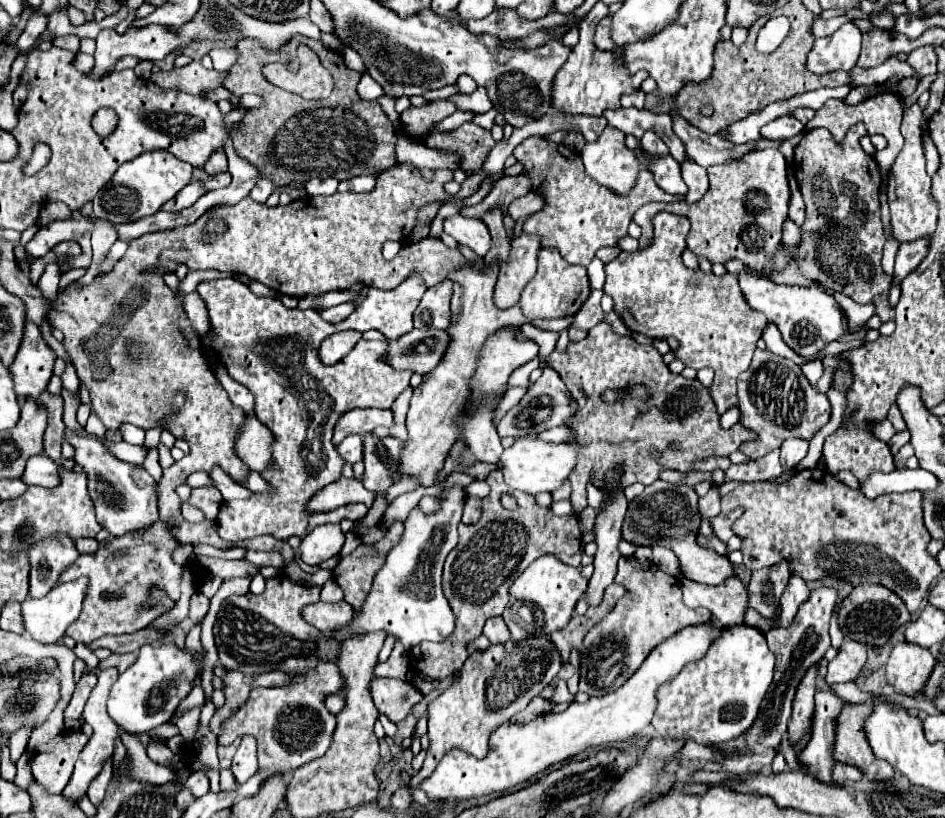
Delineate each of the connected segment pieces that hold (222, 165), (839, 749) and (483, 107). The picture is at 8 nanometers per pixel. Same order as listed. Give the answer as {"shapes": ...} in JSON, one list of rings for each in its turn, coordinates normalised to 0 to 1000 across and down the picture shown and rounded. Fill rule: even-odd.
{"shapes":[[[[236,181],[228,183],[223,188],[223,193],[219,196],[219,213],[225,213],[225,210],[236,210],[240,208],[240,193],[238,193],[238,186]]],[[[894,861],[890,873],[884,878],[884,912],[881,927],[892,934],[907,934],[915,939],[915,951],[920,954],[941,954],[947,949],[947,941],[937,932],[924,924],[915,895],[911,895],[911,880],[920,875],[917,861]]],[[[505,108],[505,112],[501,112],[496,117],[486,117],[486,115],[483,115],[473,121],[481,127],[484,134],[501,137],[501,139],[513,139],[513,137],[517,137],[522,132],[520,122],[515,120],[513,108]]]]}

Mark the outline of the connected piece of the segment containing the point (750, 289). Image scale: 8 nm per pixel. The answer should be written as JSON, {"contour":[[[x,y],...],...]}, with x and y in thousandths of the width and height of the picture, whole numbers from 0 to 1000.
{"contour":[[[775,317],[767,322],[767,328],[782,337],[782,350],[786,355],[786,362],[790,372],[797,379],[803,379],[812,386],[814,394],[818,394],[831,421],[841,428],[846,435],[860,435],[865,433],[873,421],[881,418],[890,408],[894,408],[894,389],[879,359],[869,355],[867,347],[860,350],[829,350],[820,347],[812,340],[799,340],[790,333],[790,326],[782,318]]]}

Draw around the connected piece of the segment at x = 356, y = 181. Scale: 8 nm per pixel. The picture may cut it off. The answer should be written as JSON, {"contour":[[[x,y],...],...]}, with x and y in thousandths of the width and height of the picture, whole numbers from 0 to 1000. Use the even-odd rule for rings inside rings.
{"contour":[[[399,213],[393,215],[378,215],[374,220],[365,220],[359,225],[359,235],[393,235],[397,230]]]}

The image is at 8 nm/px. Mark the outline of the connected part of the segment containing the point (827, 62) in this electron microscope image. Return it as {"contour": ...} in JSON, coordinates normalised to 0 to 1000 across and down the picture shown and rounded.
{"contour":[[[896,27],[875,46],[865,46],[854,66],[854,86],[860,90],[875,90],[881,86],[901,86],[911,64],[911,37]]]}

